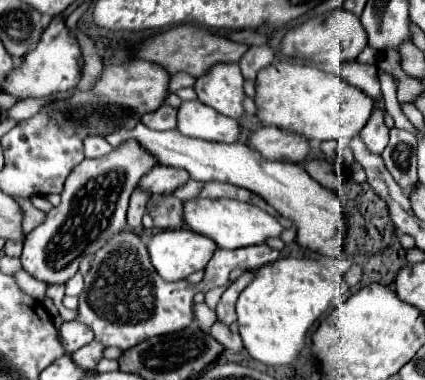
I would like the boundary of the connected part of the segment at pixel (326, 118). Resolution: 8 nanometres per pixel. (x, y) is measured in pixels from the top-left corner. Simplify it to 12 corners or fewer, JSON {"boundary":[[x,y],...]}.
{"boundary":[[277,60],[257,74],[259,120],[349,144],[375,102],[337,74]]}

